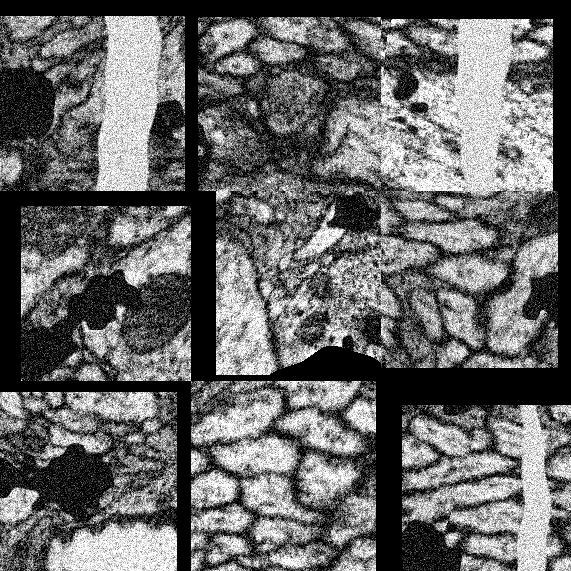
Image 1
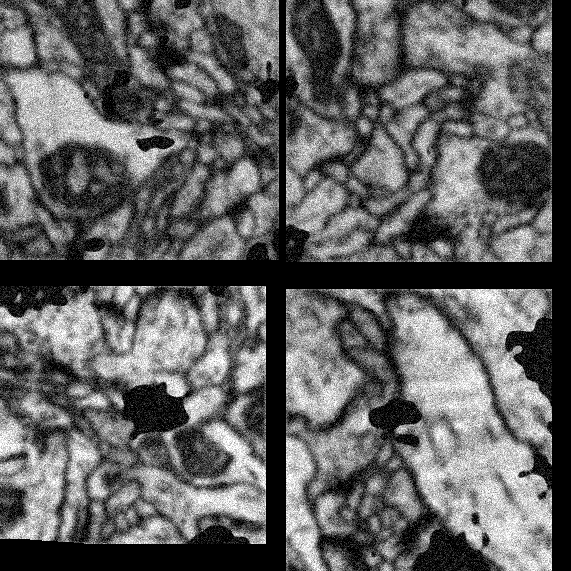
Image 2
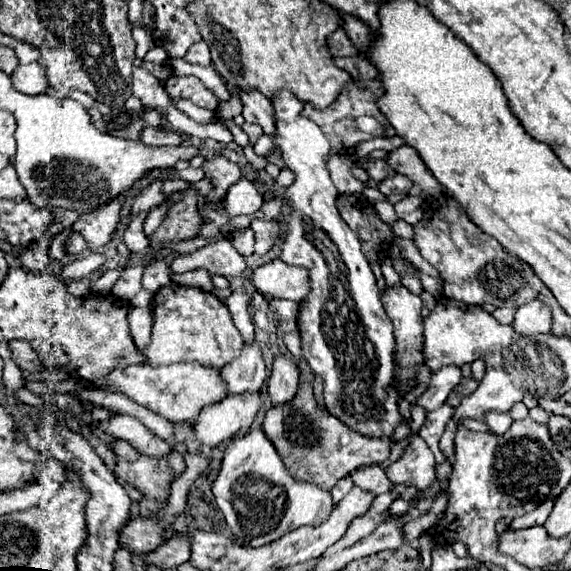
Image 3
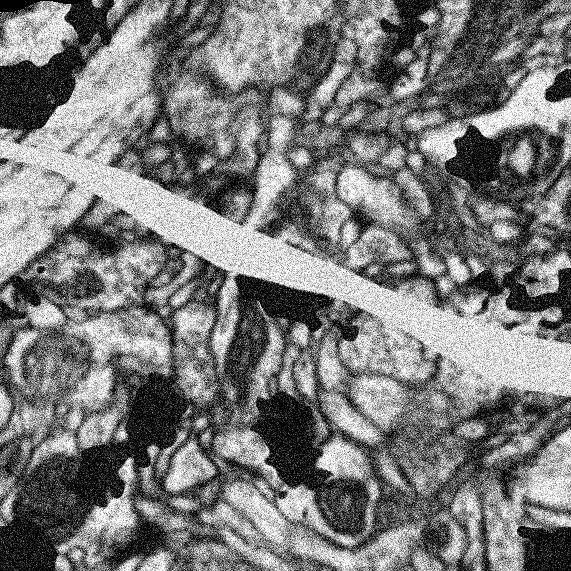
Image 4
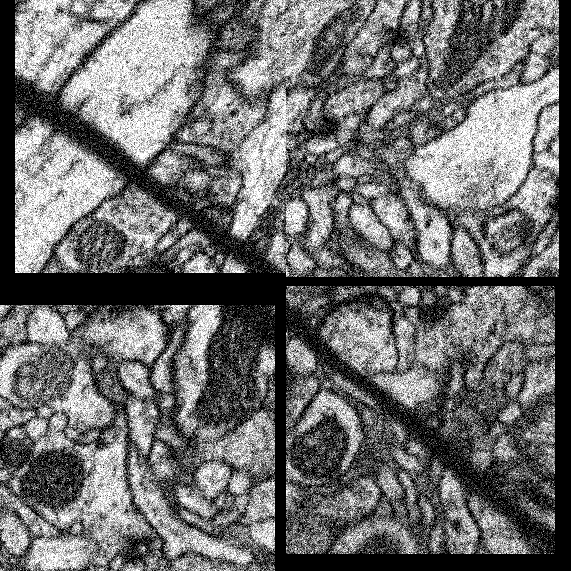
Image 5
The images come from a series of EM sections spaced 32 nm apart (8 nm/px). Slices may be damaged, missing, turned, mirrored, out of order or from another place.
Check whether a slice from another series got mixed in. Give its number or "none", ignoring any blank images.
1

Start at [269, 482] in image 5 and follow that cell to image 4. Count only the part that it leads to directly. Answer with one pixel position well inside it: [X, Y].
[339, 505]

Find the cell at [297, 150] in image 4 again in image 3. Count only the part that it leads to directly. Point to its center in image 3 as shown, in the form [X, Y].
[287, 176]

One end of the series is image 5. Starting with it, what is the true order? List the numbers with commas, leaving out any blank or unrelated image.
5, 3, 2, 4

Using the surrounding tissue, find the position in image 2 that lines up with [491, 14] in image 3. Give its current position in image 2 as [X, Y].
[487, 304]

